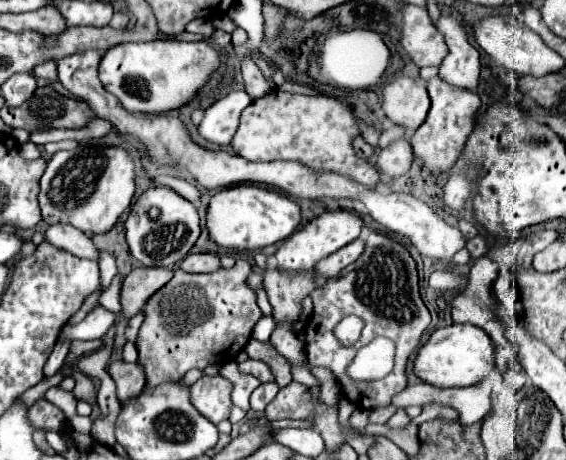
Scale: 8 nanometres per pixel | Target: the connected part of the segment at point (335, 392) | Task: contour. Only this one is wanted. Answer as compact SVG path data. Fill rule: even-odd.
M313 368L311 372L313 372L313 374L317 376L317 380L321 380L321 384L323 384L323 400L325 400L327 404L331 404L331 406L337 406L339 400L341 400L339 382L331 376L331 372L327 372L327 370L323 370L323 368Z

